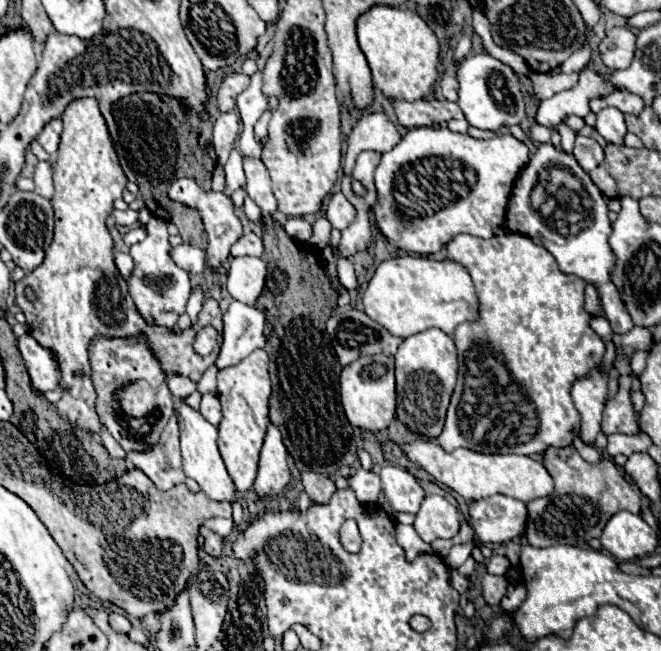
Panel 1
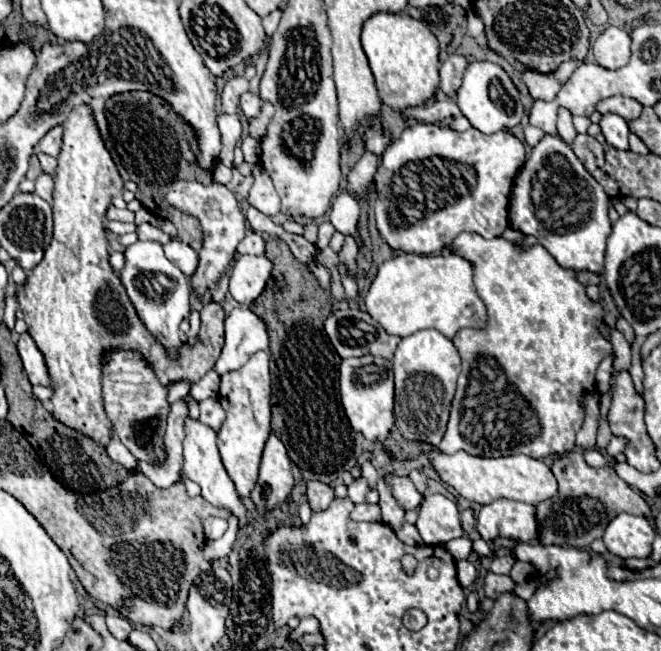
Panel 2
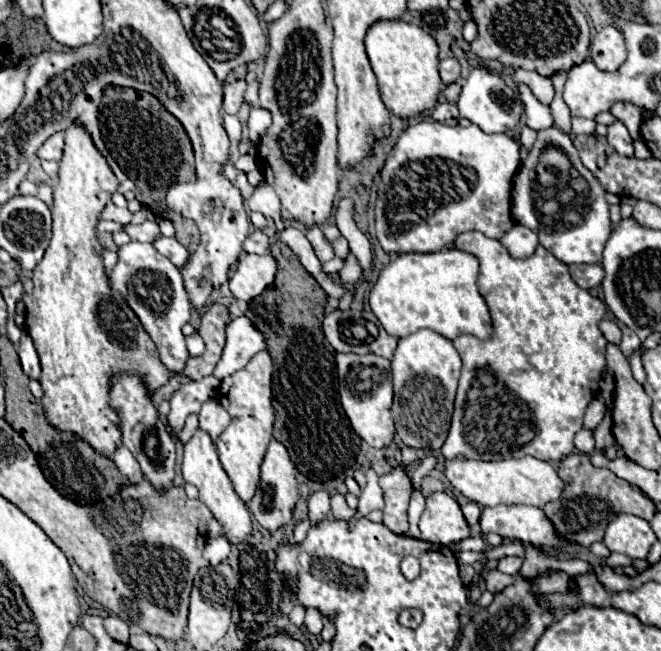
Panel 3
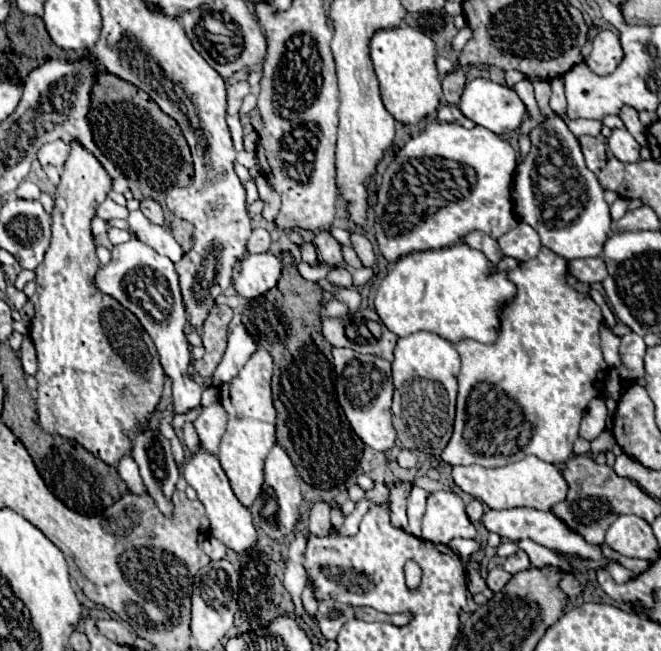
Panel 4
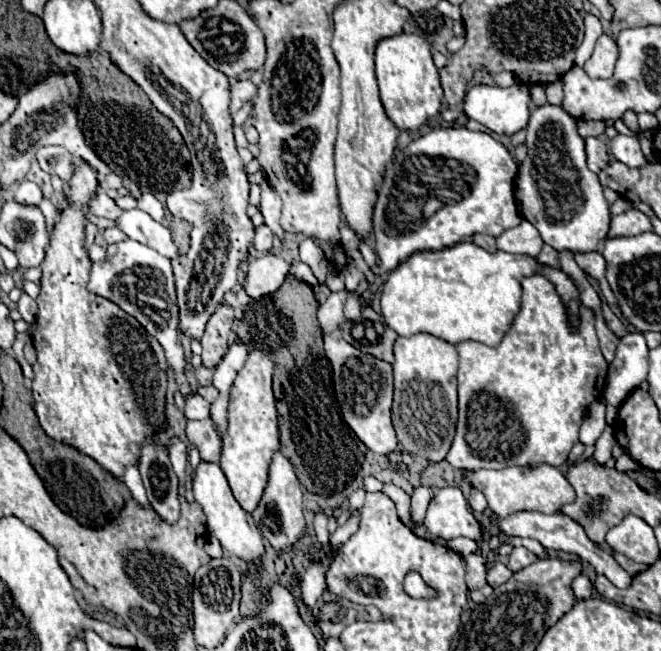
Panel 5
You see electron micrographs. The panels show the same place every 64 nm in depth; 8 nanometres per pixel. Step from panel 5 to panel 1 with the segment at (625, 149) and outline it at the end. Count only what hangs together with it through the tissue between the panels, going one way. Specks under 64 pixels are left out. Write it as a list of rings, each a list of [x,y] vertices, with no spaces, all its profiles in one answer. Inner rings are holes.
[[[602,108],[596,114],[596,130],[614,144],[622,144],[622,138],[626,134],[626,126],[624,126],[624,114],[618,108]]]

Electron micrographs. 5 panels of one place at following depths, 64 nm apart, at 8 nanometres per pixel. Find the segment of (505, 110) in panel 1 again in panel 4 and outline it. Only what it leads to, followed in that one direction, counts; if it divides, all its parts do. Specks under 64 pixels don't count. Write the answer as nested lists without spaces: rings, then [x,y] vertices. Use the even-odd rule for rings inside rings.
[[[480,76],[466,82],[466,88],[464,88],[462,98],[460,98],[460,110],[474,124],[478,124],[494,134],[506,134],[506,132],[516,130],[522,124],[522,118],[526,116],[524,104],[512,88],[502,86],[490,78],[480,78]]]

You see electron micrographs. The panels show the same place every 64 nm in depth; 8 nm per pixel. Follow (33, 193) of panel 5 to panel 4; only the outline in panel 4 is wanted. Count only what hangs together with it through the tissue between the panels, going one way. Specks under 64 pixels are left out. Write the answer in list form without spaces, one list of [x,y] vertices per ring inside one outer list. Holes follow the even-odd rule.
[[[24,180],[24,182],[16,188],[16,196],[18,196],[18,198],[30,198],[30,200],[36,200],[36,198],[40,196],[40,188],[38,188],[34,182]]]

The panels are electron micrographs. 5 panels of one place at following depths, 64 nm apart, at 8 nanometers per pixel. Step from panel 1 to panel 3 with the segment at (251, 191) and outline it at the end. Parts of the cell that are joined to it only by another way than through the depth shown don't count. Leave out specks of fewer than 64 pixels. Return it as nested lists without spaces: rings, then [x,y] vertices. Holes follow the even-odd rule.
[[[266,180],[256,186],[254,194],[248,200],[248,208],[254,212],[262,212],[264,216],[270,216],[276,224],[280,224],[280,198]]]

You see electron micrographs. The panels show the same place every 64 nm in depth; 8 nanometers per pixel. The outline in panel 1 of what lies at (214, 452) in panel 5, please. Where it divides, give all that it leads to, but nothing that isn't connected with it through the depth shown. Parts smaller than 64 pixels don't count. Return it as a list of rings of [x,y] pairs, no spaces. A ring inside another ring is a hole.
[[[208,392],[208,394],[204,394],[204,396],[202,396],[200,412],[202,412],[202,416],[204,416],[210,424],[214,424],[214,426],[218,426],[218,424],[220,424],[220,420],[222,420],[220,400],[218,400],[218,396],[216,396],[214,392]]]

